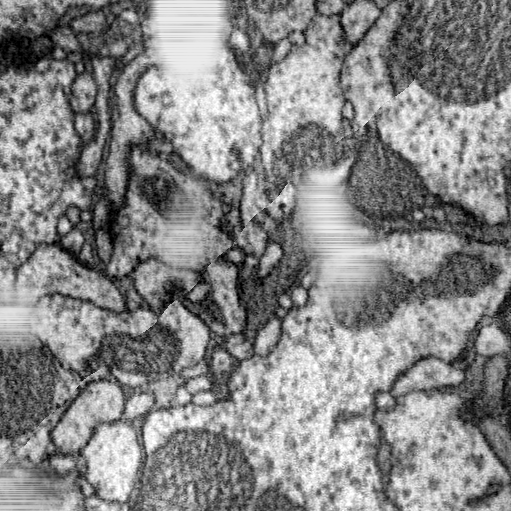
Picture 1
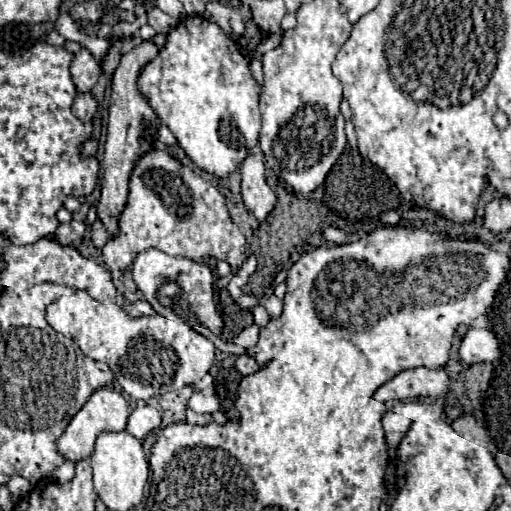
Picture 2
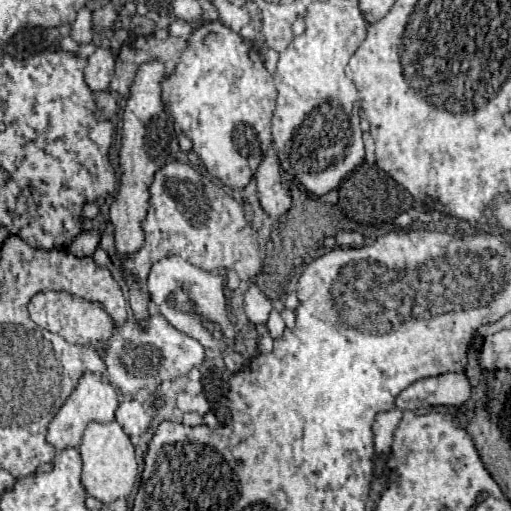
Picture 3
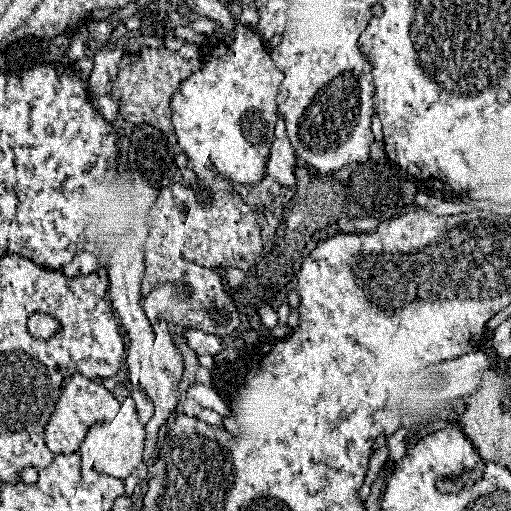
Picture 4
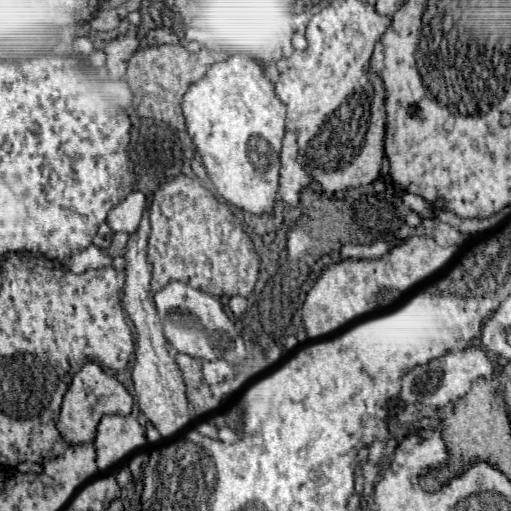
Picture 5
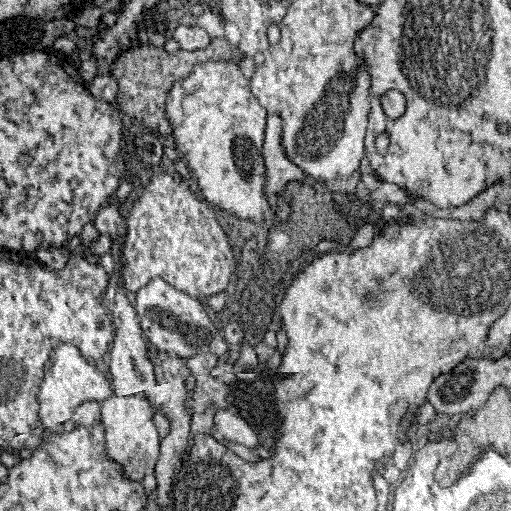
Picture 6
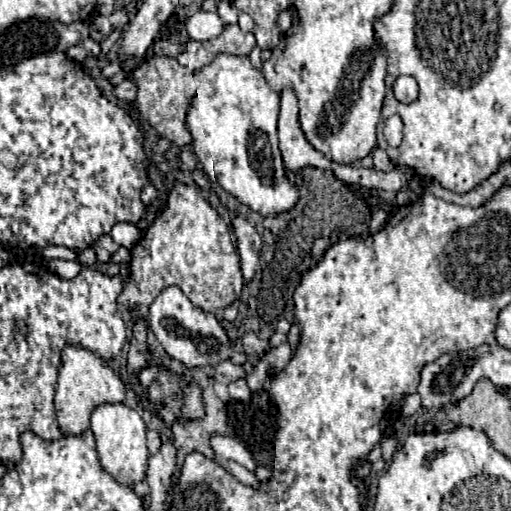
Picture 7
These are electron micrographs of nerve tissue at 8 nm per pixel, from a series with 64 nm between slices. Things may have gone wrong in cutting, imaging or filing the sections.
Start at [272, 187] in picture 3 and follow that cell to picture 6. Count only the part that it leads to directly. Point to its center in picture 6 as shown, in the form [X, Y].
[281, 170]

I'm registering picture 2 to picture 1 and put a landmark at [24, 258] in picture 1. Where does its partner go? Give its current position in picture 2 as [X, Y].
[20, 244]

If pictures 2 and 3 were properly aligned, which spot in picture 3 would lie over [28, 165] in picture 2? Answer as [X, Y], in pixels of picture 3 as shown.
[42, 170]

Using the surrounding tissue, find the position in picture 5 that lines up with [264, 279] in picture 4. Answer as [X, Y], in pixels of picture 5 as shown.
[267, 304]

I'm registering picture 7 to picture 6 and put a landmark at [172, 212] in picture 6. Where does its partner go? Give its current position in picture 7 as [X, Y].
[187, 219]

